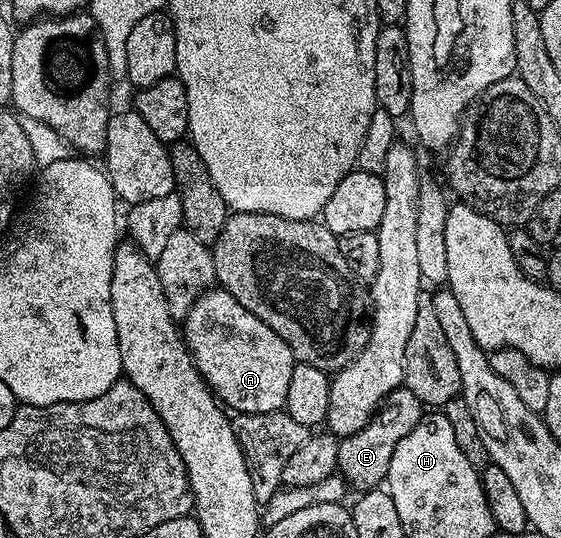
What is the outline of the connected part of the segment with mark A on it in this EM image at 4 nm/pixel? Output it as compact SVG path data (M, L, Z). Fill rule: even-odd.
M218 285L202 291L193 301L186 319L182 320L181 334L191 353L191 360L197 365L201 377L214 391L220 404L226 405L232 412L244 415L284 410L289 393L289 377L293 377L296 357L289 345L285 345L285 341L281 341L281 337L277 337L277 333L273 333L273 329L269 329L261 317L253 317L253 313L249 313L249 309L245 309L237 297Z

